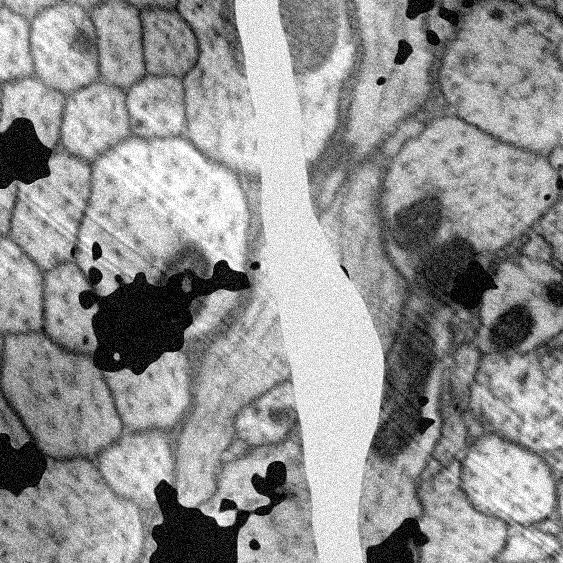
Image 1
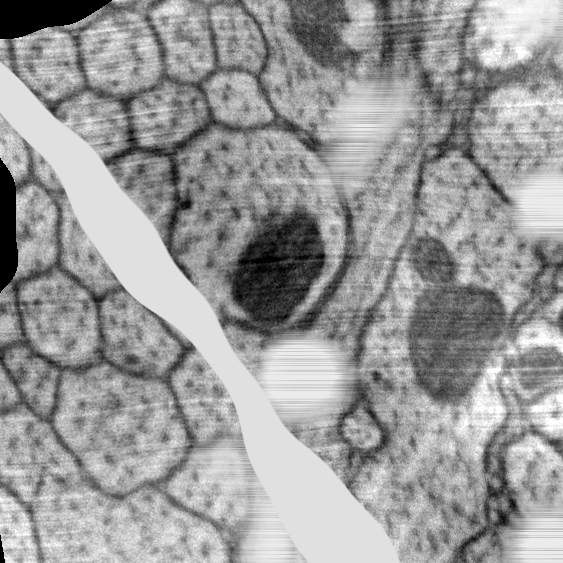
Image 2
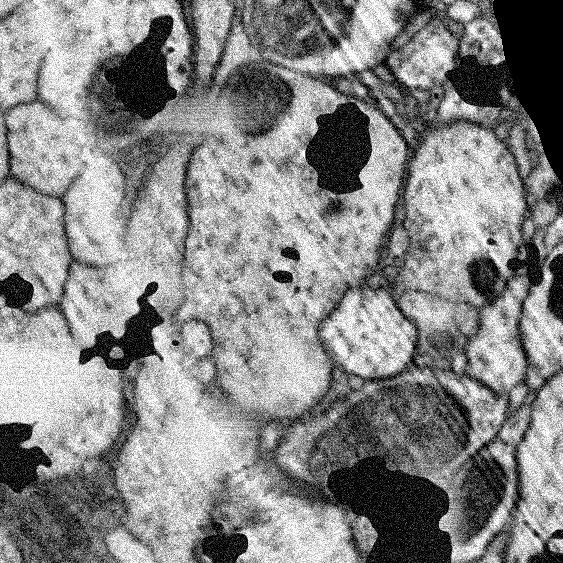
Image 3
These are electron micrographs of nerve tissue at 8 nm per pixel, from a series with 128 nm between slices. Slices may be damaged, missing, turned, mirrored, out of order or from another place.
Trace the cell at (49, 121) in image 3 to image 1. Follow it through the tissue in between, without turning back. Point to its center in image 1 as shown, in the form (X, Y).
(75, 319)

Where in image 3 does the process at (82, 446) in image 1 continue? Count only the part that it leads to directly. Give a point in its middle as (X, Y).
(19, 237)

